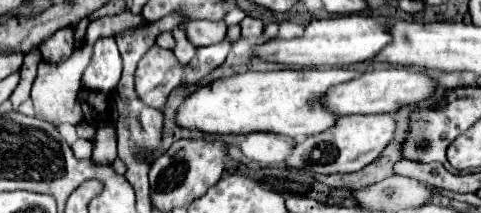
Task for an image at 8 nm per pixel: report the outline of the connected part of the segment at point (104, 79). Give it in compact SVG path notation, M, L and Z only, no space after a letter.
M114 37L98 39L94 43L92 63L84 71L82 87L110 93L118 85L120 73L122 73L122 57L118 53Z

